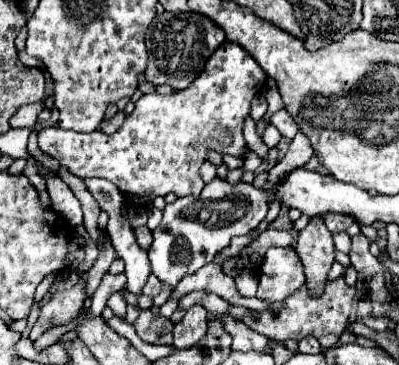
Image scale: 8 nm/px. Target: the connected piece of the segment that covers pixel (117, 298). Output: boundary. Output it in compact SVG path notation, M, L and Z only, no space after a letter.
M120 291L110 295L110 299L108 299L108 307L114 311L114 315L120 315L120 317L126 315L126 301L124 301L124 297L122 297Z

